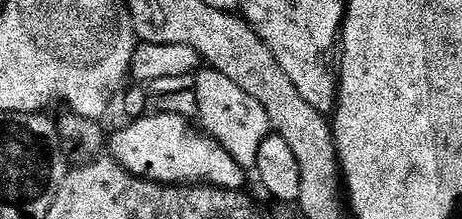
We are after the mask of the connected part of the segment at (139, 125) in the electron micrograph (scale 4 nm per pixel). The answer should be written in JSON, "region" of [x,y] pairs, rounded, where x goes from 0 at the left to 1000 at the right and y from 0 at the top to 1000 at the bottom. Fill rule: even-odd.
{"region":[[[327,511],[273,566],[277,575],[268,594],[253,598],[242,630],[238,616],[236,703],[281,795],[366,849],[446,840],[476,849],[483,868],[528,863],[530,776],[522,749],[478,653],[468,648],[437,589],[424,584],[407,543]],[[413,575],[420,575],[422,594]]]}

